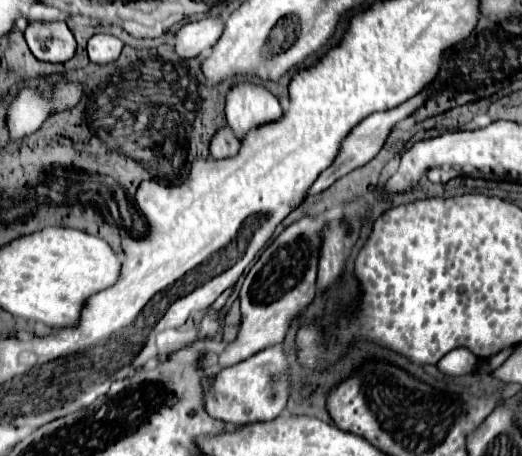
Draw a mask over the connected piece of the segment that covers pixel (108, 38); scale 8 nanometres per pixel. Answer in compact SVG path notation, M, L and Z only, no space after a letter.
M95 34L87 42L89 58L95 64L107 64L117 60L121 50L123 50L123 42L111 34Z

